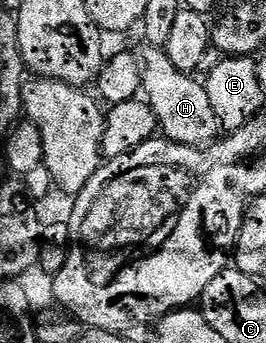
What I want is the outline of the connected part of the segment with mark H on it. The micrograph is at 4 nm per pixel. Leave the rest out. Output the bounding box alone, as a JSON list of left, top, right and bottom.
[142,47,222,147]

